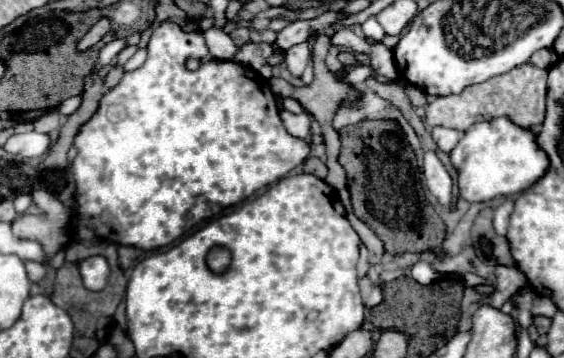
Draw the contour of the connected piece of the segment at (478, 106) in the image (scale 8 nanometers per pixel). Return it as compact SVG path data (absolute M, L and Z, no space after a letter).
M525 63L521 67L513 67L503 75L487 79L485 83L465 87L465 91L459 95L435 97L425 107L425 121L431 127L441 125L463 133L481 119L509 115L517 125L539 131L545 119L545 97L547 97L547 69L539 69L531 63Z

